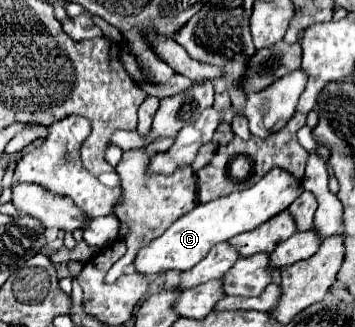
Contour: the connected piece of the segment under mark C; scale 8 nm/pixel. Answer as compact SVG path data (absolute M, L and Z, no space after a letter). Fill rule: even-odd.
M272 167L272 171L268 171L268 175L264 175L250 189L236 191L236 193L230 193L226 197L220 197L220 199L214 199L208 203L198 203L194 207L194 211L190 211L184 217L180 217L178 221L174 221L166 229L164 235L154 239L150 245L142 247L134 261L134 267L136 267L136 271L140 271L144 275L152 275L152 273L158 273L164 269L186 271L188 267L194 267L196 263L200 263L200 259L204 255L208 255L208 251L216 243L228 241L238 233L252 231L258 225L262 225L264 221L278 215L280 211L288 209L288 205L300 193L302 193L300 179L292 179L292 175L288 175L288 171L280 171L280 167Z

